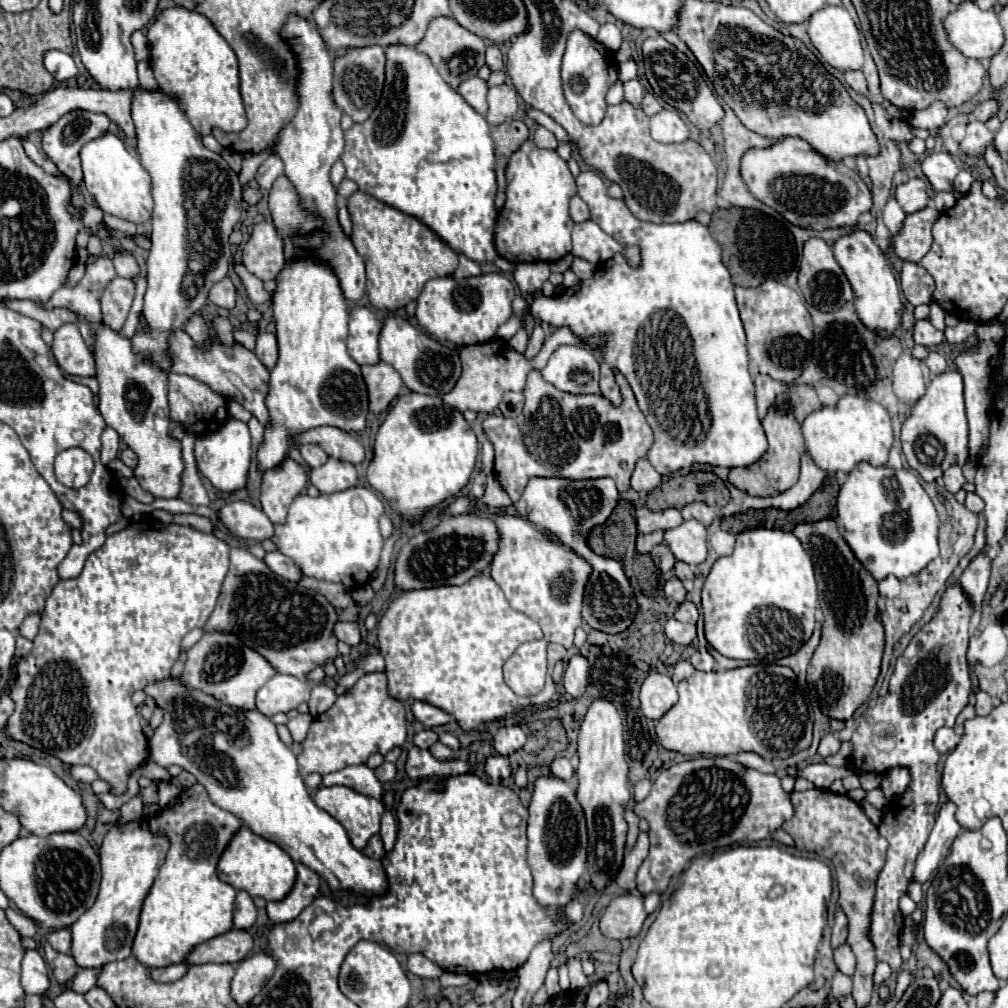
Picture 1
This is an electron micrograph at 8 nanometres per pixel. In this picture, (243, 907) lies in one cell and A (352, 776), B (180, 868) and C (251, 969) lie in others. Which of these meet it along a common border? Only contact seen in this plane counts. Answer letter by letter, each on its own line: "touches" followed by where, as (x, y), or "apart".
A: apart
B: touches (233, 909)
C: apart

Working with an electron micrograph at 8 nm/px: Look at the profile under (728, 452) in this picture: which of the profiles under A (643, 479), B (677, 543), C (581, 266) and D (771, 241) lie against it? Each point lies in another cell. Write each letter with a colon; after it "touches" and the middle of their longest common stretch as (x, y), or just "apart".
A: touches (653, 467)
B: apart
C: touches (590, 277)
D: touches (722, 250)

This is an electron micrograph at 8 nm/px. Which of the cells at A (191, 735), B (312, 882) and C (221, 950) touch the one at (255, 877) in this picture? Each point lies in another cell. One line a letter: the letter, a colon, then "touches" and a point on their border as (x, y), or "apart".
A: touches (270, 841)
B: touches (290, 888)
C: apart

